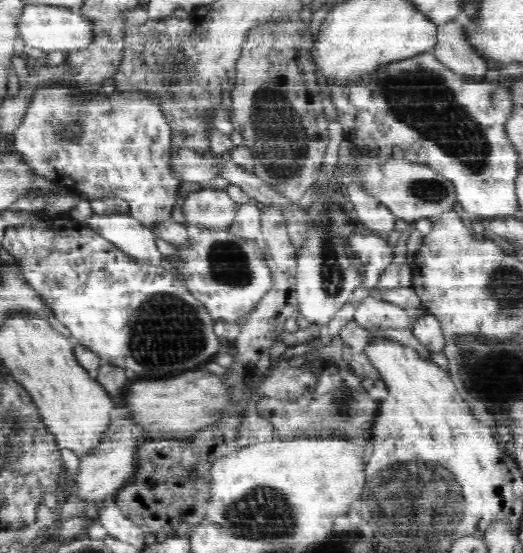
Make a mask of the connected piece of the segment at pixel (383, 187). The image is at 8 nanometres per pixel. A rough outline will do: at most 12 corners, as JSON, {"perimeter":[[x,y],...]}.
{"perimeter":[[364,157],[366,190],[414,223],[455,209],[427,163]]}

